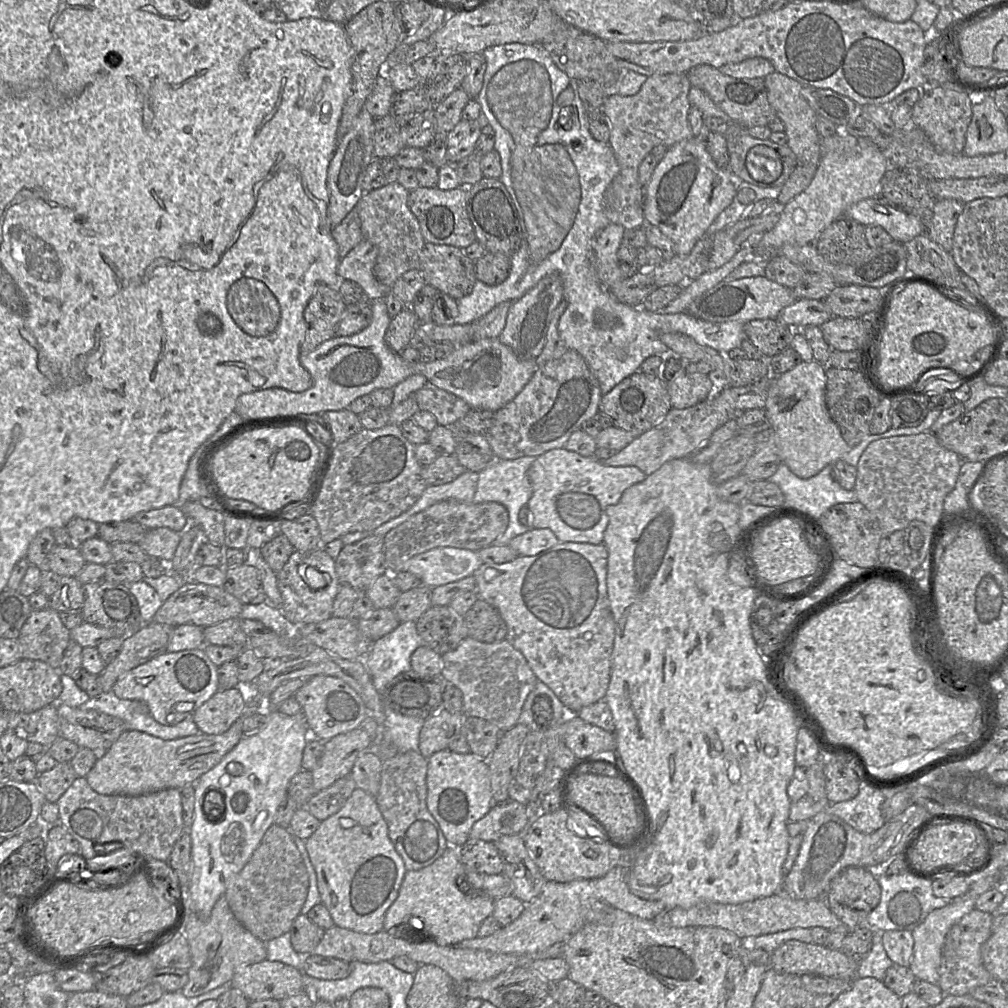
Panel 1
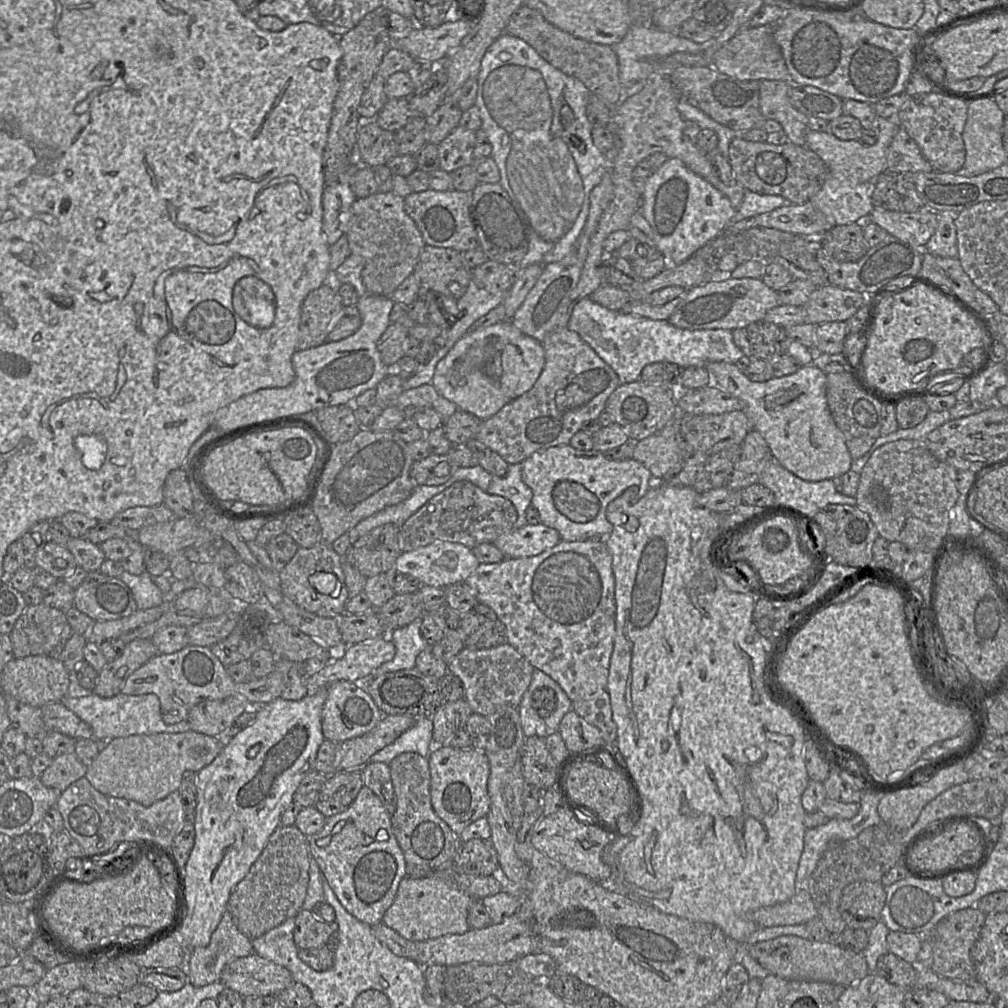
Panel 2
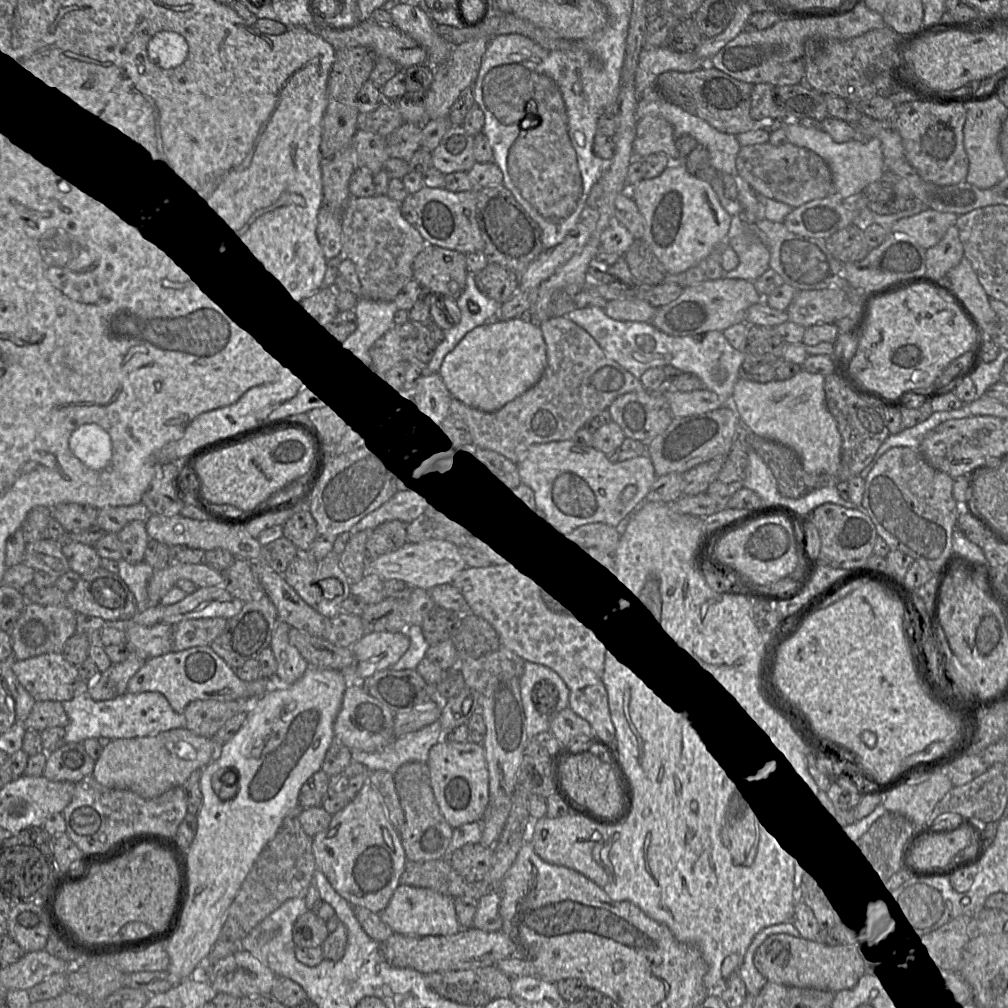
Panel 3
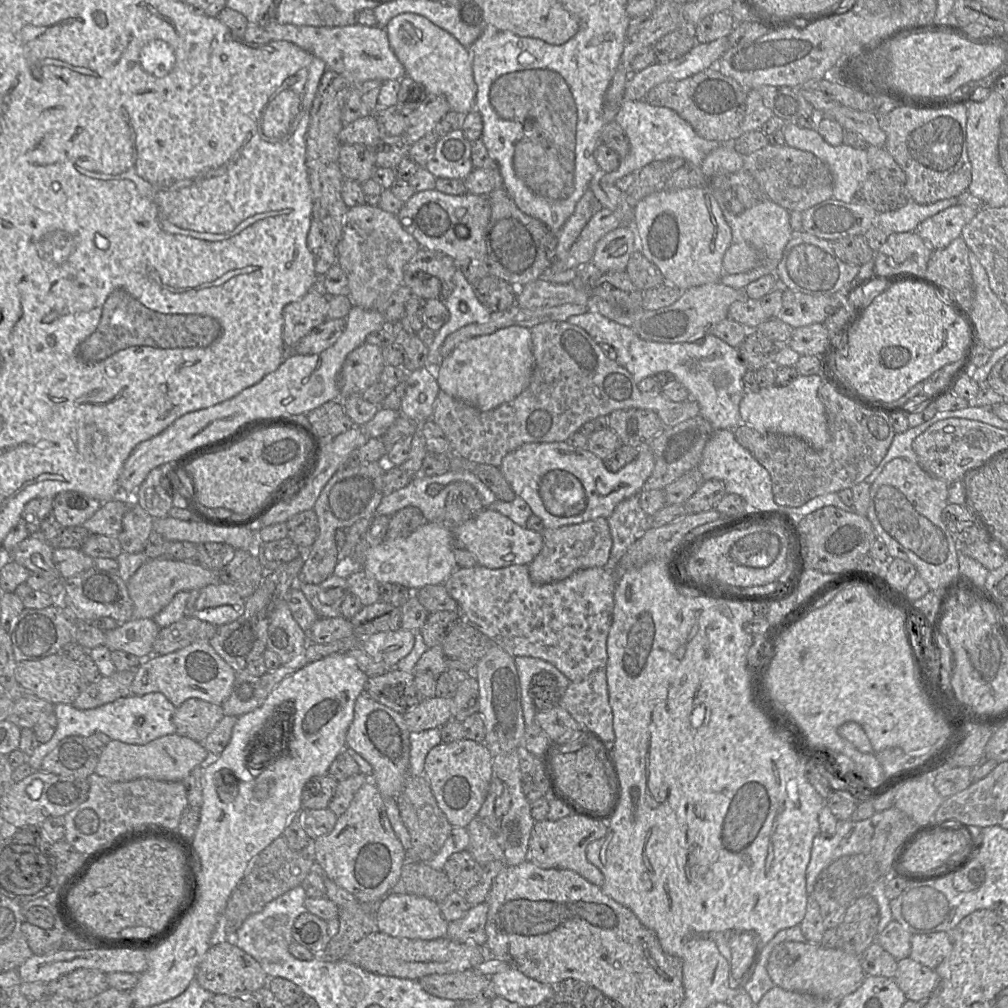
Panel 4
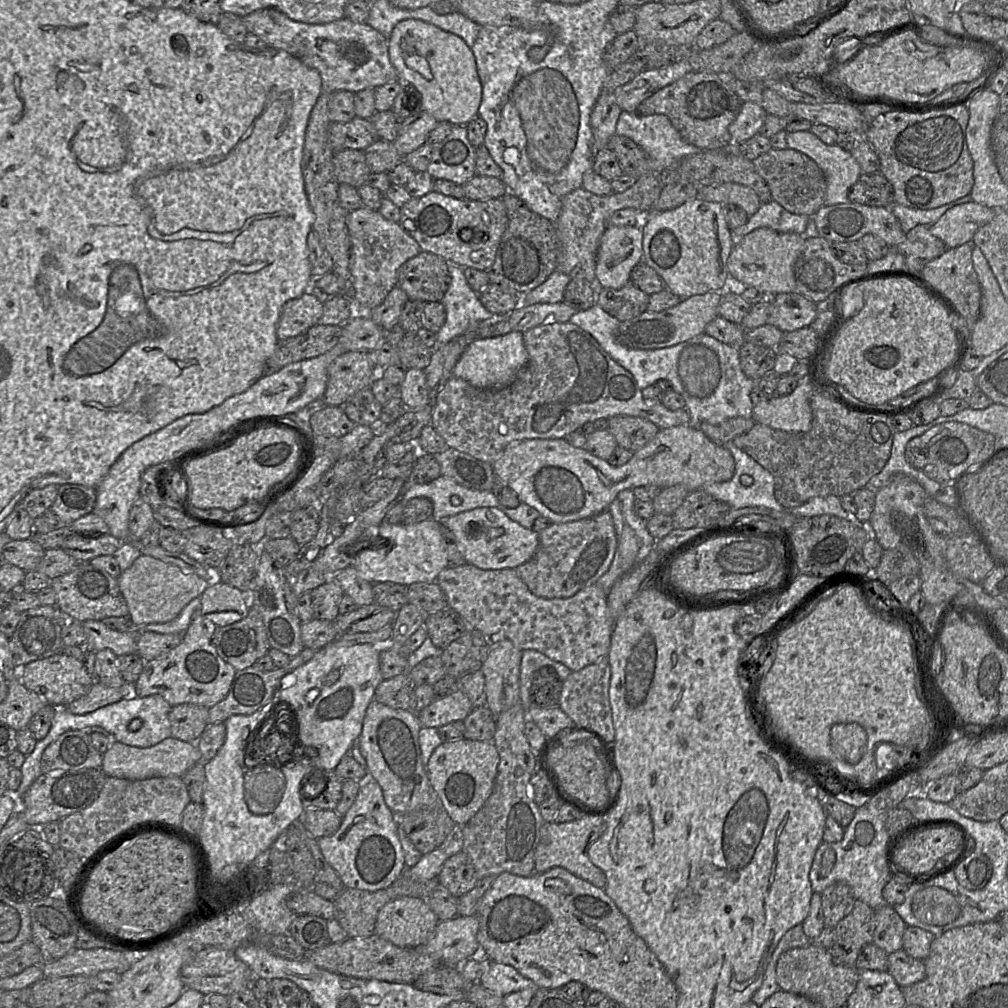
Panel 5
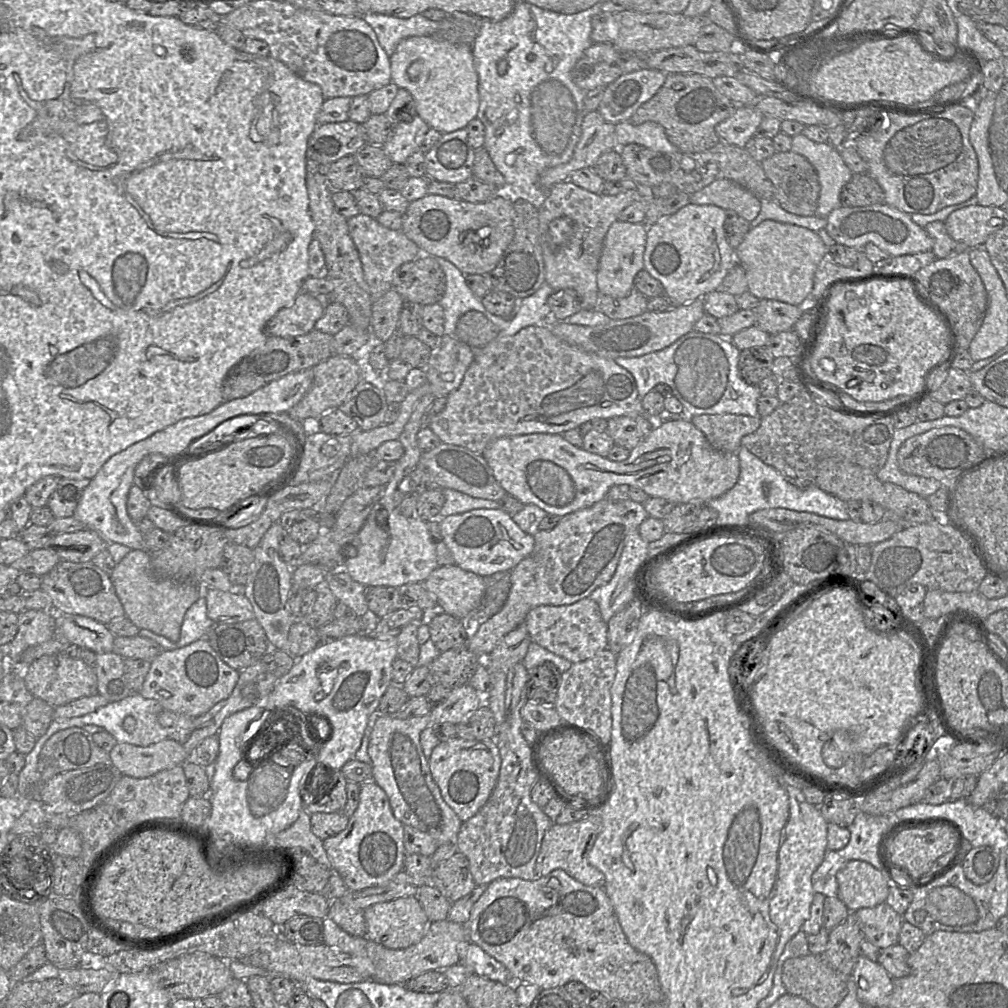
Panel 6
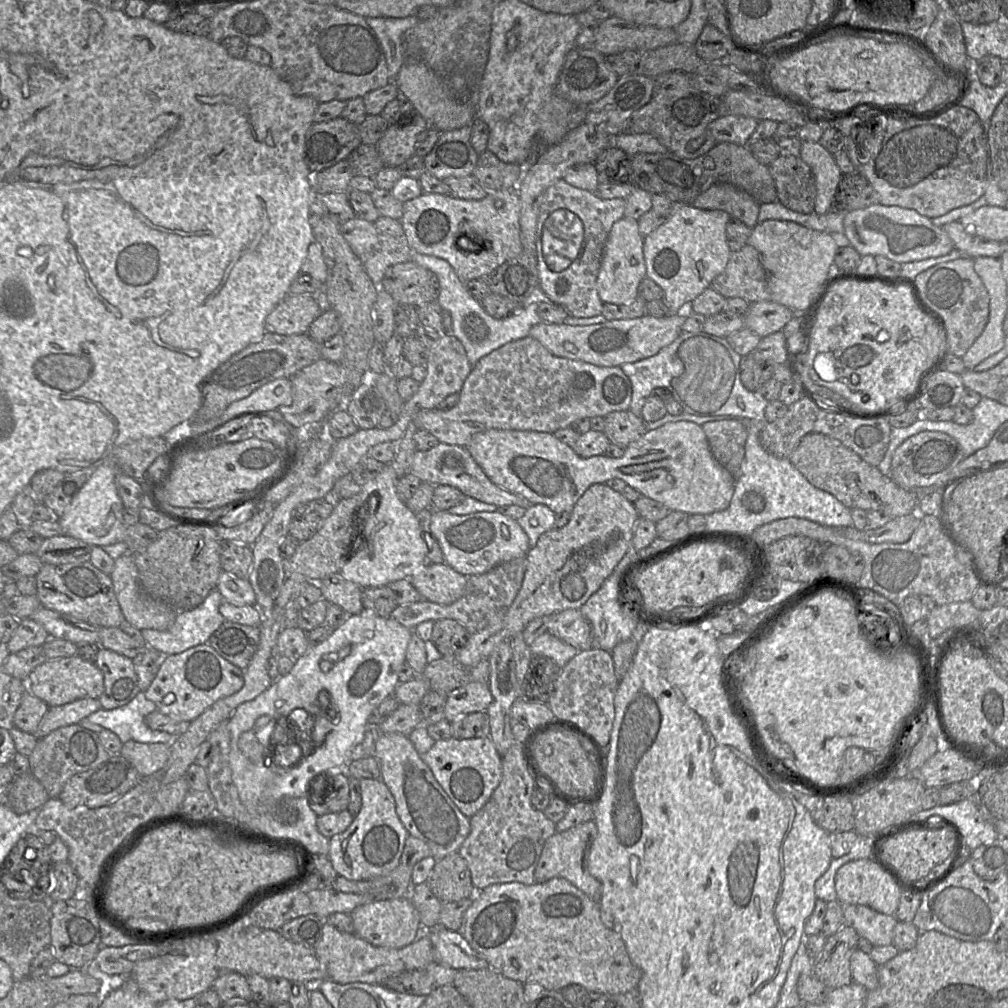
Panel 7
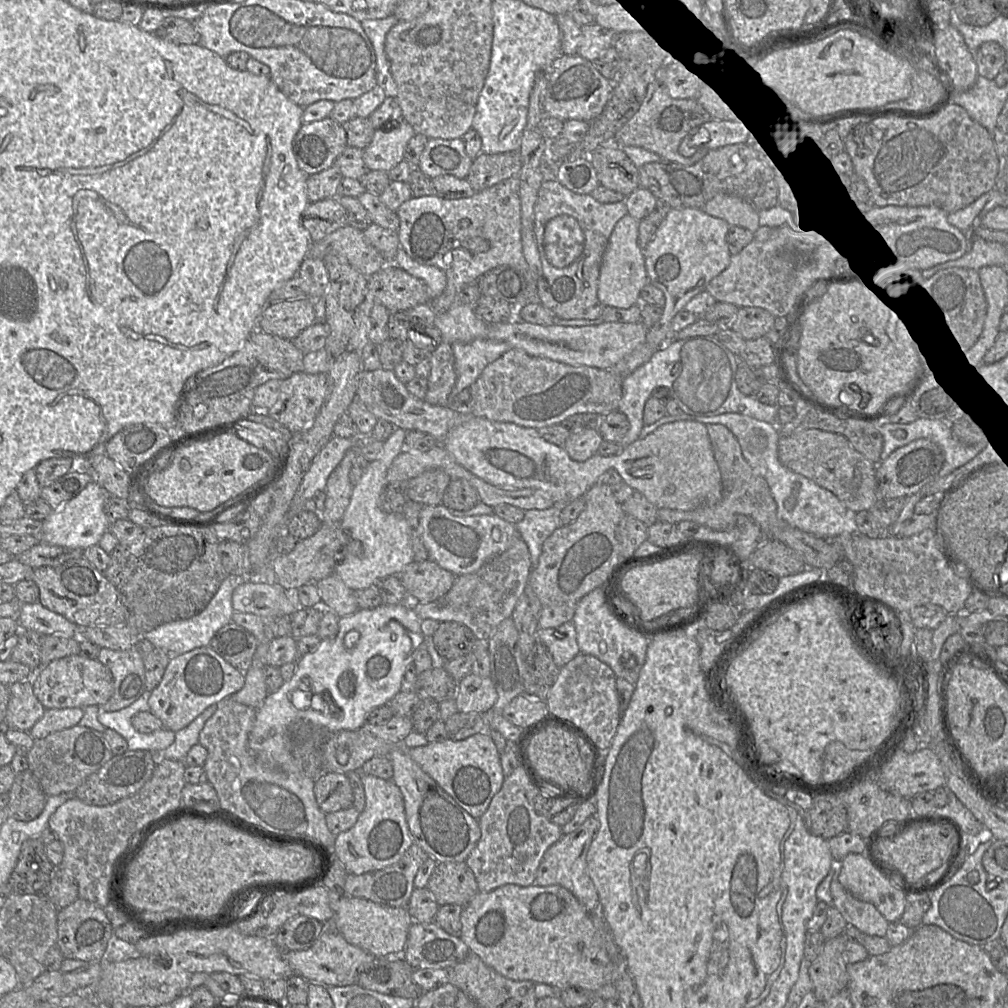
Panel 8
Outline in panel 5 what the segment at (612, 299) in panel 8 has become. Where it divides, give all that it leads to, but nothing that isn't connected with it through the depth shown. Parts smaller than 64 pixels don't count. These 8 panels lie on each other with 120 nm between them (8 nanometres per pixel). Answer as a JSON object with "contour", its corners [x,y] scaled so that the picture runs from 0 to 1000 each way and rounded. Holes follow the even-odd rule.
{"contour":[[[603,224],[593,245],[592,287],[615,287],[625,279],[627,267],[638,258],[638,230],[631,224]]]}

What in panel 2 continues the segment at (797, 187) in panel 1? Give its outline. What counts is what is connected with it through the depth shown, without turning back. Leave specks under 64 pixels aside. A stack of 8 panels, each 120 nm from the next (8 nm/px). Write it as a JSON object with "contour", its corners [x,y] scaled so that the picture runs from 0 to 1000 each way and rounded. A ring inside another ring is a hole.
{"contour":[[[755,79],[754,109],[761,119],[769,119],[775,123],[782,141],[800,145],[802,116],[785,104],[782,96],[785,82],[783,79]]]}

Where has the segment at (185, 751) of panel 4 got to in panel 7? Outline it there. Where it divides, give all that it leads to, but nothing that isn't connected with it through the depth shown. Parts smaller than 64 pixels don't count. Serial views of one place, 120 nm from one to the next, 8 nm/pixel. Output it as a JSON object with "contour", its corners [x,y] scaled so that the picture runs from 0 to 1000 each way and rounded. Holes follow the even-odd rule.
{"contour":[[[129,734],[121,739],[119,749],[135,762],[139,771],[146,771],[163,761],[169,751],[169,739]]]}

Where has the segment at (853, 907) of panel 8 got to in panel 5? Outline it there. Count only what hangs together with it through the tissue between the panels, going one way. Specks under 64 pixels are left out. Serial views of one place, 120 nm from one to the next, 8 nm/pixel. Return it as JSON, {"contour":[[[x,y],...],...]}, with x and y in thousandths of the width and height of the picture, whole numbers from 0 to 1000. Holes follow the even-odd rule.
{"contour":[[[878,897],[868,904],[866,936],[880,946],[896,940],[896,927],[900,917],[886,899]]]}

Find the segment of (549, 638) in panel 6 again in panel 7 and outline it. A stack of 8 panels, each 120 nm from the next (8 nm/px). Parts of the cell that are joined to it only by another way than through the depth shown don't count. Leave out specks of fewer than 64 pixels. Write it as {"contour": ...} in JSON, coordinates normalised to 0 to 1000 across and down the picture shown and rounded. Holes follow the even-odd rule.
{"contour":[[[562,604],[546,611],[543,627],[567,640],[573,647],[588,642],[585,618],[575,604]]]}

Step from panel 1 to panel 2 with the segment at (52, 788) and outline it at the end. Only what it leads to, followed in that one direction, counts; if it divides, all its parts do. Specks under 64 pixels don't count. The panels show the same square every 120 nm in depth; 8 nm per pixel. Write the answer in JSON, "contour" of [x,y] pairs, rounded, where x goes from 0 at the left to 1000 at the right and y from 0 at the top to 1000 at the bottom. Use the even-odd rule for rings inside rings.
{"contour":[[[64,747],[55,751],[39,772],[44,780],[63,786],[72,776],[84,771],[86,761],[74,747]]]}

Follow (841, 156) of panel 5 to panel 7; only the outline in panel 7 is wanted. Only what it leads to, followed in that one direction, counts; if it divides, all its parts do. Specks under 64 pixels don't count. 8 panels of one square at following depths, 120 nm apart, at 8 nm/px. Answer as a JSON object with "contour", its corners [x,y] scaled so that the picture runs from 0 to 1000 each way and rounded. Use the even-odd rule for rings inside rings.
{"contour":[[[795,140],[794,157],[804,166],[809,178],[808,210],[818,212],[826,207],[826,197],[836,175],[827,154],[813,141]]]}

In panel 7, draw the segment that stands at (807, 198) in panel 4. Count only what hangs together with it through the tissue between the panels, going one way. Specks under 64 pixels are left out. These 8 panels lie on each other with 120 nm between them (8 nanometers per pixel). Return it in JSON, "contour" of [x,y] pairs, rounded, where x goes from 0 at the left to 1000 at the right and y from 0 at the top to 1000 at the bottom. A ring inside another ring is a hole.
{"contour":[[[773,154],[764,164],[771,198],[779,205],[797,212],[808,210],[810,185],[804,166],[787,154]]]}

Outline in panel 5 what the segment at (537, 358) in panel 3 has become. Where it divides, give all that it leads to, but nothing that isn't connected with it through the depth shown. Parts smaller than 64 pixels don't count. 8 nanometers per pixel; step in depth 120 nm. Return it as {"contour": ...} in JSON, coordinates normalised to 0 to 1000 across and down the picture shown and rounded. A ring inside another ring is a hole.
{"contour":[[[519,330],[471,336],[461,345],[448,367],[448,373],[465,379],[476,386],[498,386],[508,381],[515,368],[522,362],[524,350],[519,340]]]}

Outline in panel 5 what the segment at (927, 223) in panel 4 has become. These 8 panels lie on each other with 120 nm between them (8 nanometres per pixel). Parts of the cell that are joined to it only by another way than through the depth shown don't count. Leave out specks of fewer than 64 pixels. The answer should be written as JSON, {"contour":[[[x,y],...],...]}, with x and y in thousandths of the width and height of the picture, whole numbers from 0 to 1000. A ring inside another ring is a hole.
{"contour":[[[969,200],[954,201],[940,207],[922,227],[939,246],[947,246],[964,240],[968,229],[987,212],[987,207]]]}

